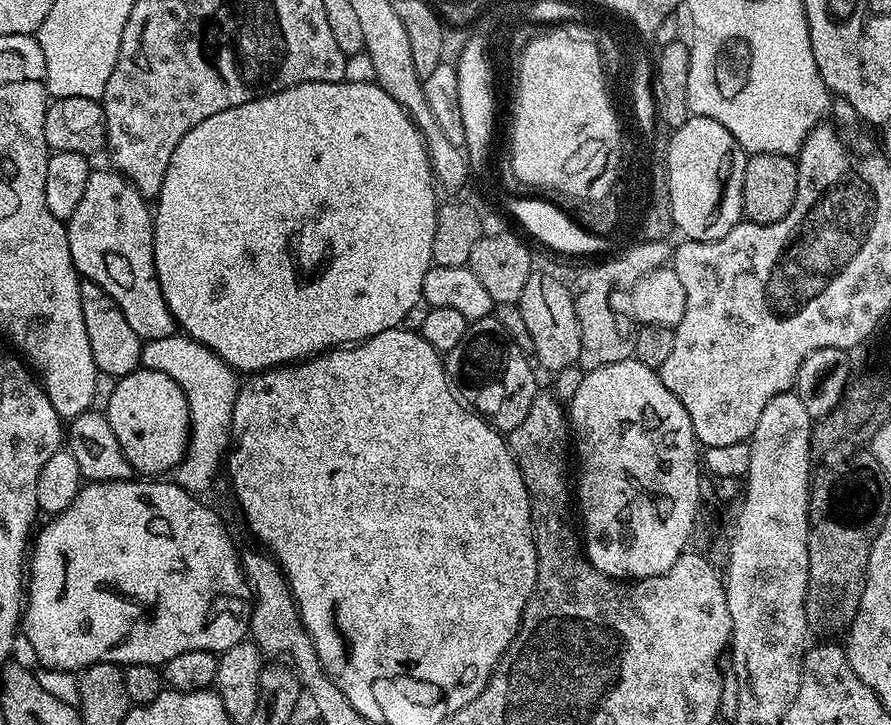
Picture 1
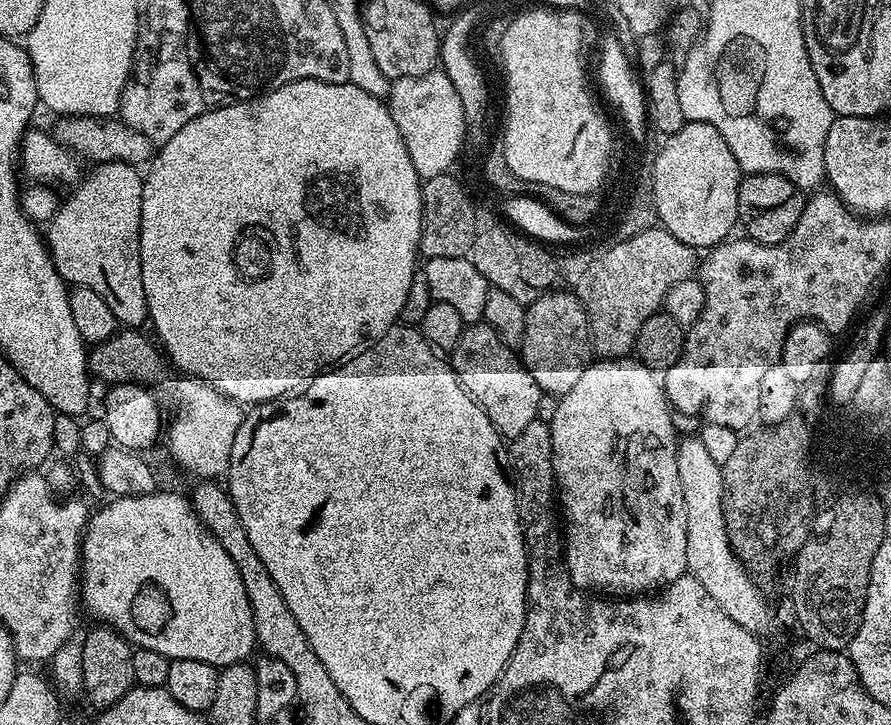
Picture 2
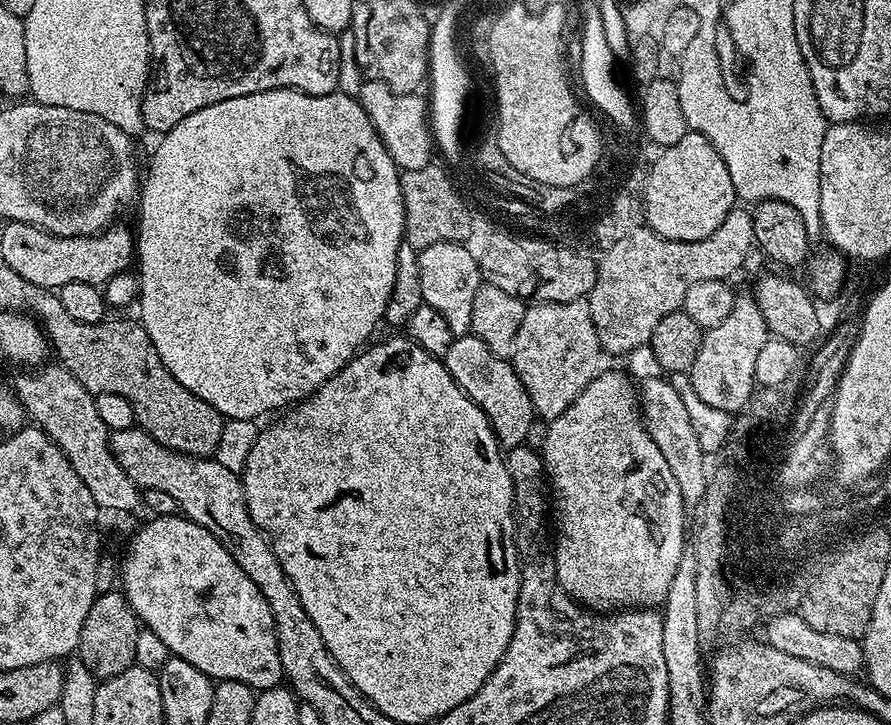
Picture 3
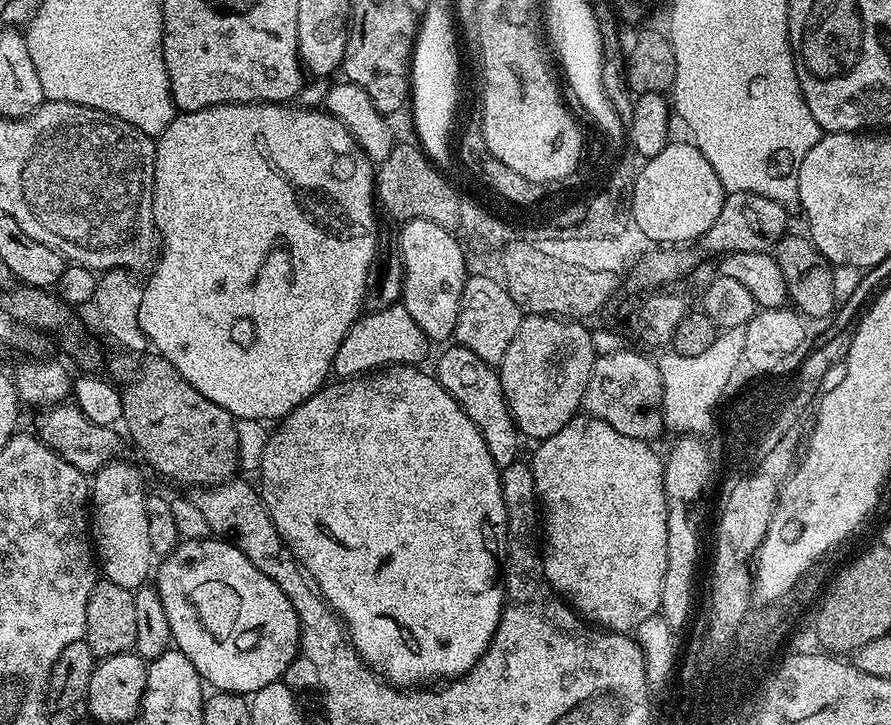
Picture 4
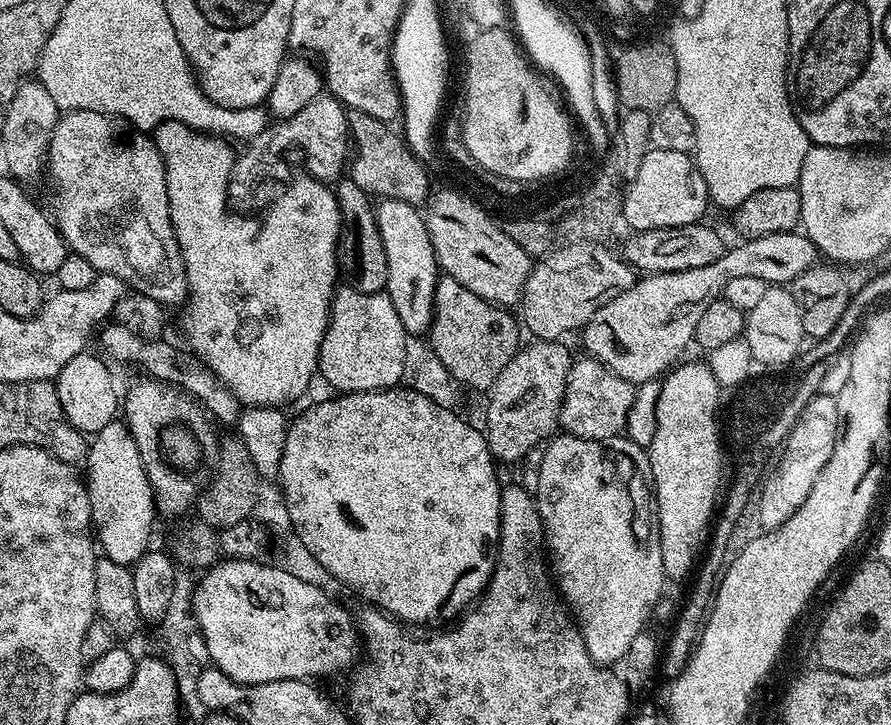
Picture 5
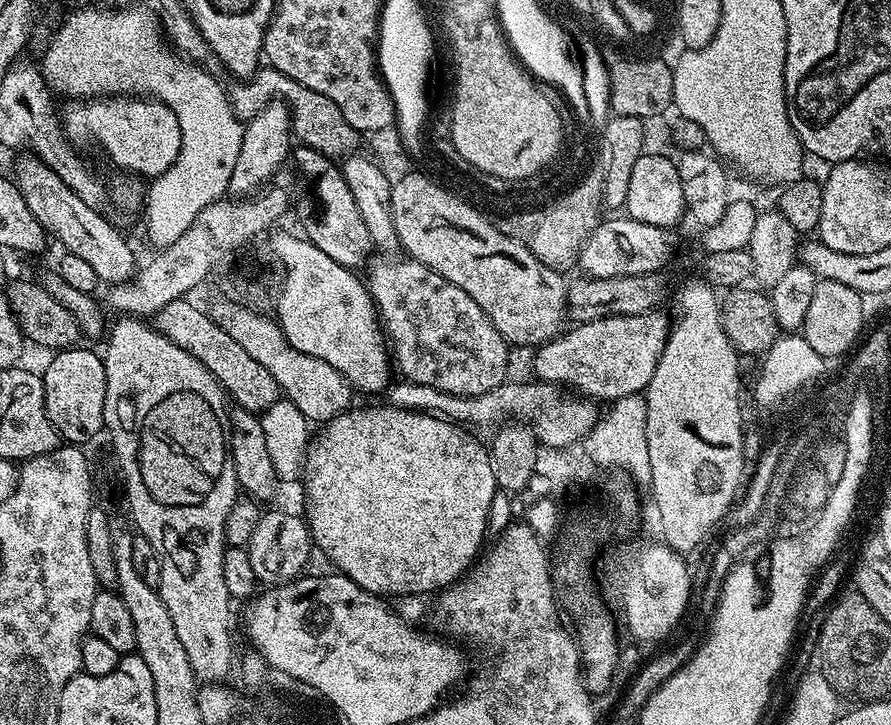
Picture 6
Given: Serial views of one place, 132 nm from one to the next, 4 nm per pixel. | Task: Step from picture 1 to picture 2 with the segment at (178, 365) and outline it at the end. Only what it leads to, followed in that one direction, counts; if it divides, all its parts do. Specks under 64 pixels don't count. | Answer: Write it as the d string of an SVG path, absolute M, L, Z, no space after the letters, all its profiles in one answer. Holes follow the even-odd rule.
M184 376L176 384L180 394L180 410L172 425L167 425L166 440L172 456L188 472L212 482L217 478L227 477L230 450L234 446L234 434L238 434L238 426L242 426L245 409L226 398L214 386L195 376Z

